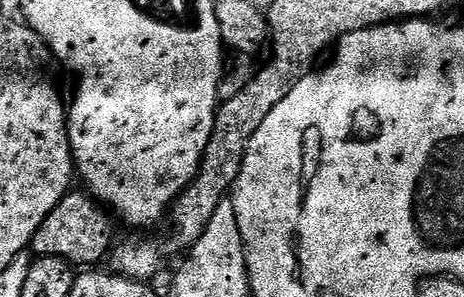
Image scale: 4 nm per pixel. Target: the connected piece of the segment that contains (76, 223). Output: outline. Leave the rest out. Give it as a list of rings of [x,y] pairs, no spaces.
[[[68,192],[65,197],[45,216],[41,228],[31,238],[29,247],[32,255],[41,258],[63,258],[75,268],[95,268],[108,257],[115,238],[115,226],[108,207],[96,200],[90,193]]]

